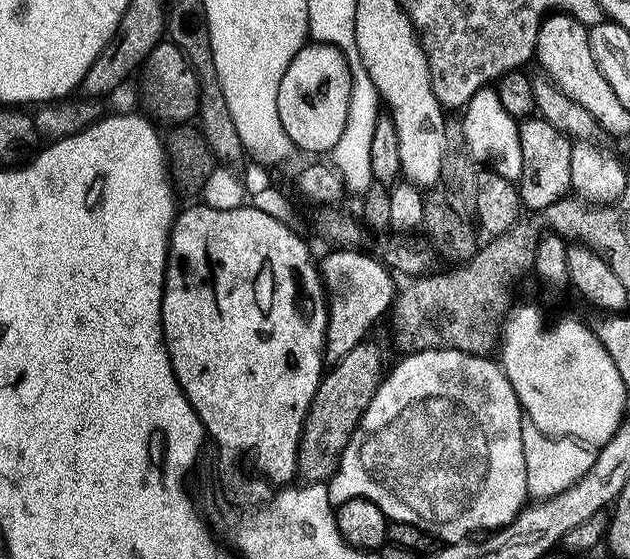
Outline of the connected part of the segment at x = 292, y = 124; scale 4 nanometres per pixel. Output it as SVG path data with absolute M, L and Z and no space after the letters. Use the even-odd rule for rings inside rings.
M308 42L293 57L277 97L281 123L289 133L292 144L303 151L330 153L345 129L349 113L351 69L349 59L338 47L327 43Z

